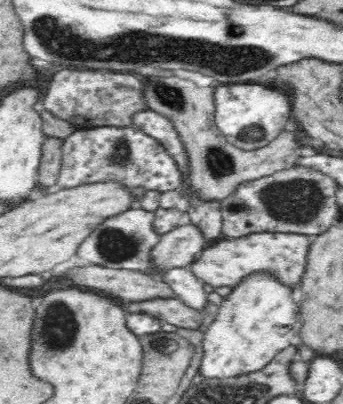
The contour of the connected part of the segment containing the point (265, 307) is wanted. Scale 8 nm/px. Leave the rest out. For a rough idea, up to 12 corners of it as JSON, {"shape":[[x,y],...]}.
{"shape":[[290,286],[233,288],[204,332],[199,373],[260,371],[302,338]]}

